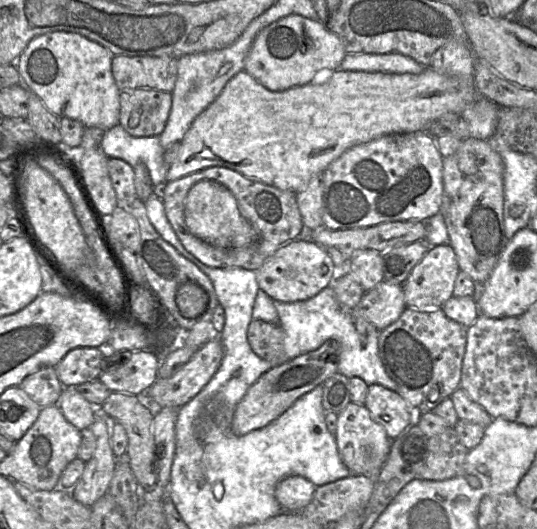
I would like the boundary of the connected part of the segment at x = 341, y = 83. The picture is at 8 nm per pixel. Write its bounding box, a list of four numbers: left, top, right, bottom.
[166,67,482,193]

